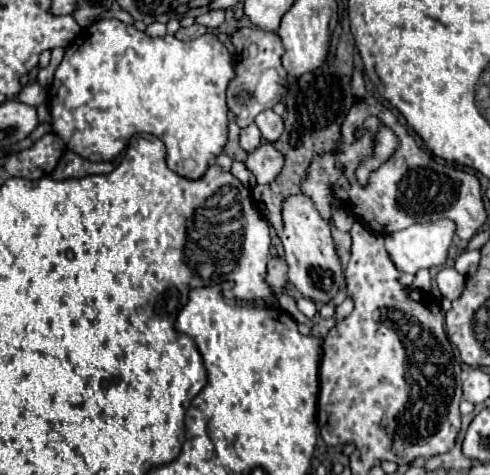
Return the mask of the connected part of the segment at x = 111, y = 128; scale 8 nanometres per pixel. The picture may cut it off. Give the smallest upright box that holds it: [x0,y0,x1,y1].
[47,19,233,179]

